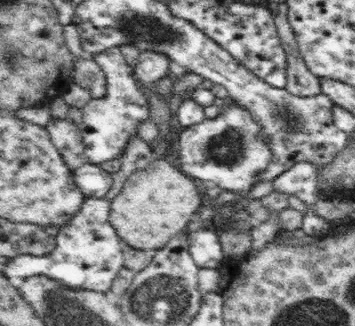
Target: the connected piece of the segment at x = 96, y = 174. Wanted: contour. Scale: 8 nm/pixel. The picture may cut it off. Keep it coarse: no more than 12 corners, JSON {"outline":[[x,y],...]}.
{"outline":[[96,164],[73,171],[76,186],[88,197],[104,198],[112,173]]}

